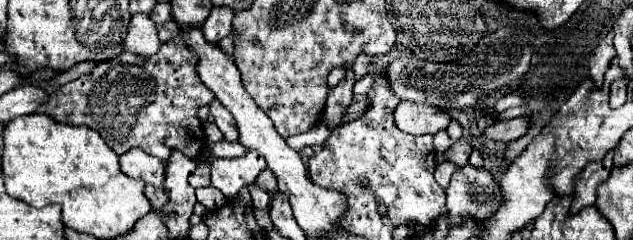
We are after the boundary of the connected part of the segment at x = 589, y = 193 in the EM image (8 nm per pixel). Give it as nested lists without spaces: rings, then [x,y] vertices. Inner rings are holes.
[[[614,149],[606,153],[606,157],[598,163],[588,163],[584,167],[584,171],[576,177],[574,183],[574,201],[572,201],[572,211],[580,211],[582,207],[594,205],[596,201],[596,187],[600,183],[604,183],[608,179],[608,175],[612,173],[612,159],[614,159]]]

